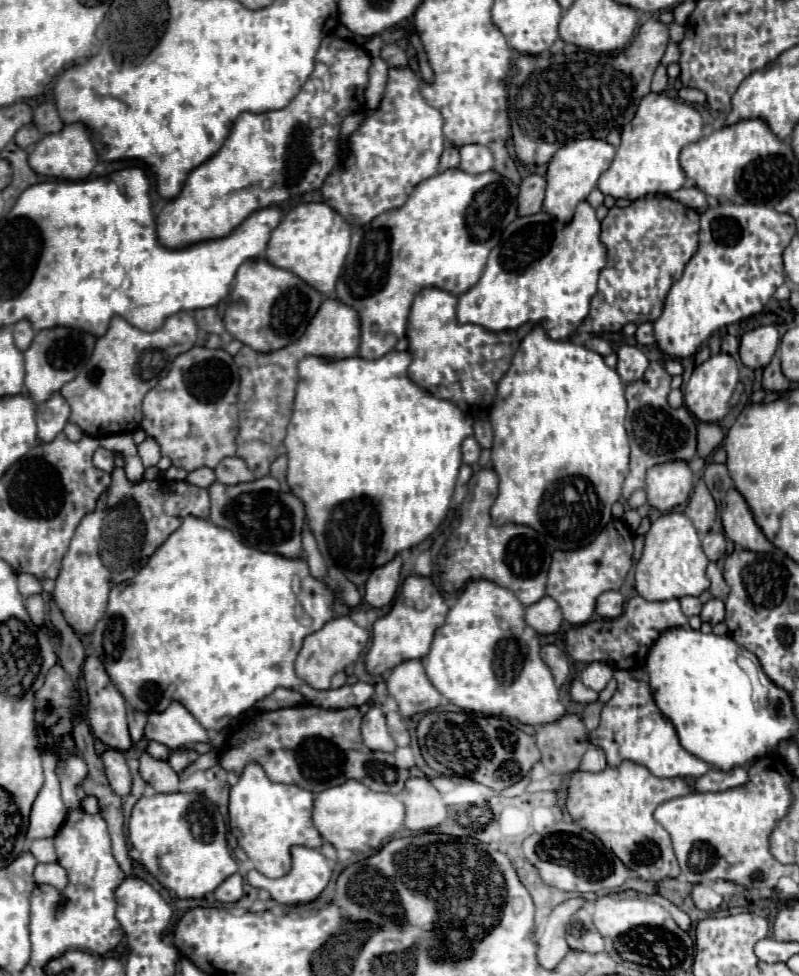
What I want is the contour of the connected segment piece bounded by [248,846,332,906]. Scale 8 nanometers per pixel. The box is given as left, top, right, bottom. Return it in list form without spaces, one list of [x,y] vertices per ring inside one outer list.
[[[294,846],[294,848],[290,848],[290,852],[292,852],[292,868],[290,868],[290,872],[286,876],[282,876],[282,878],[266,878],[258,870],[252,870],[252,872],[248,872],[248,882],[252,886],[256,886],[256,888],[268,890],[270,896],[276,902],[286,904],[286,906],[296,906],[296,904],[312,902],[314,898],[318,898],[318,894],[330,882],[330,876],[332,876],[330,862],[326,860],[326,856],[320,850],[306,848],[306,846]]]

